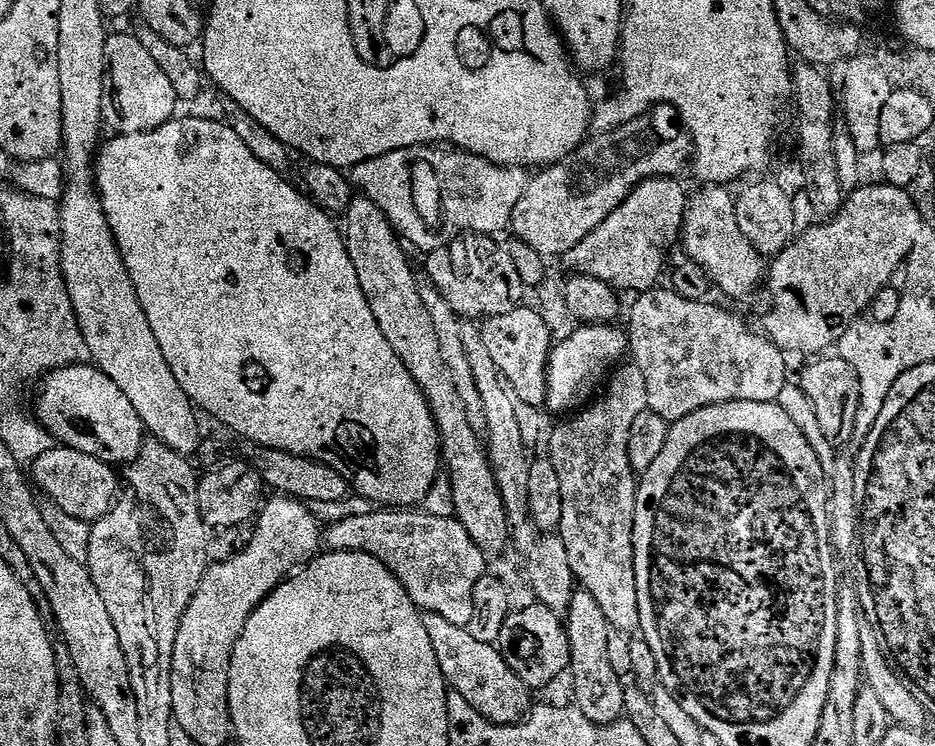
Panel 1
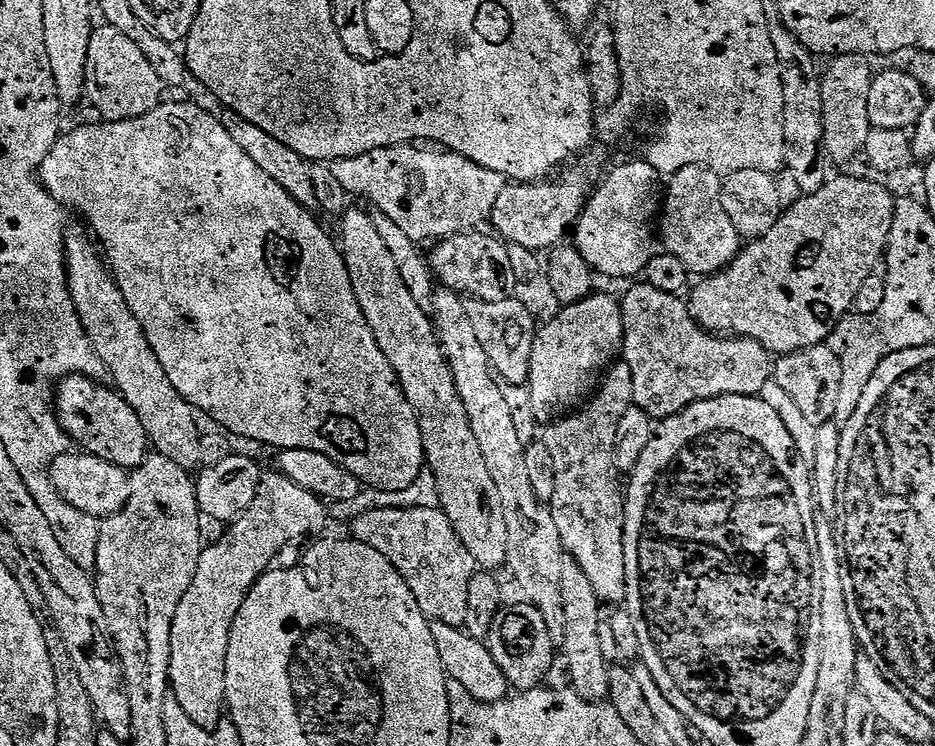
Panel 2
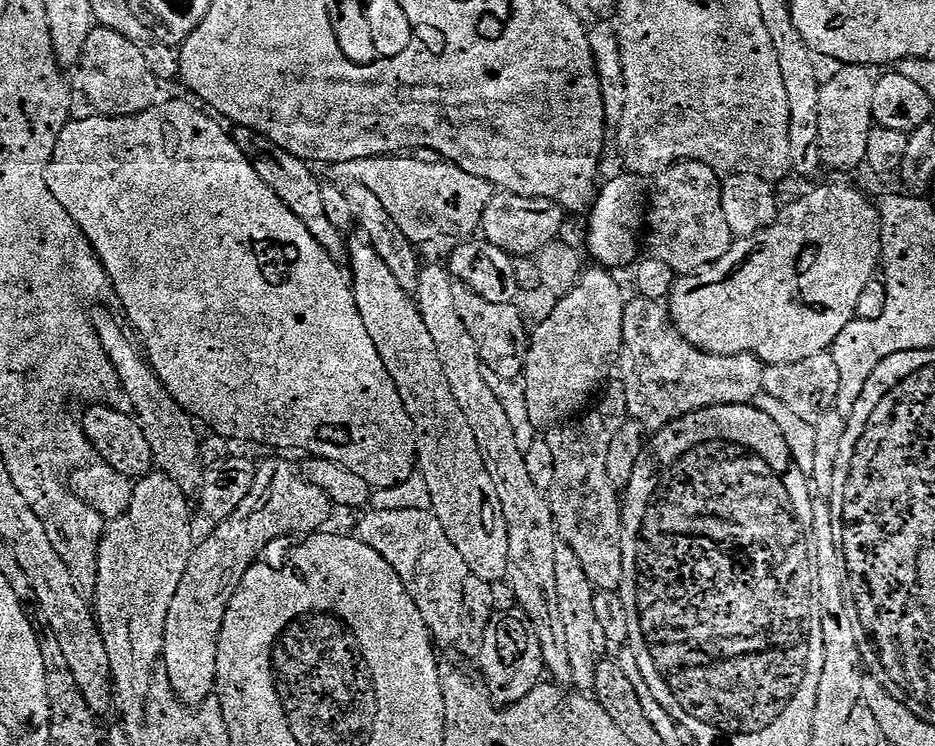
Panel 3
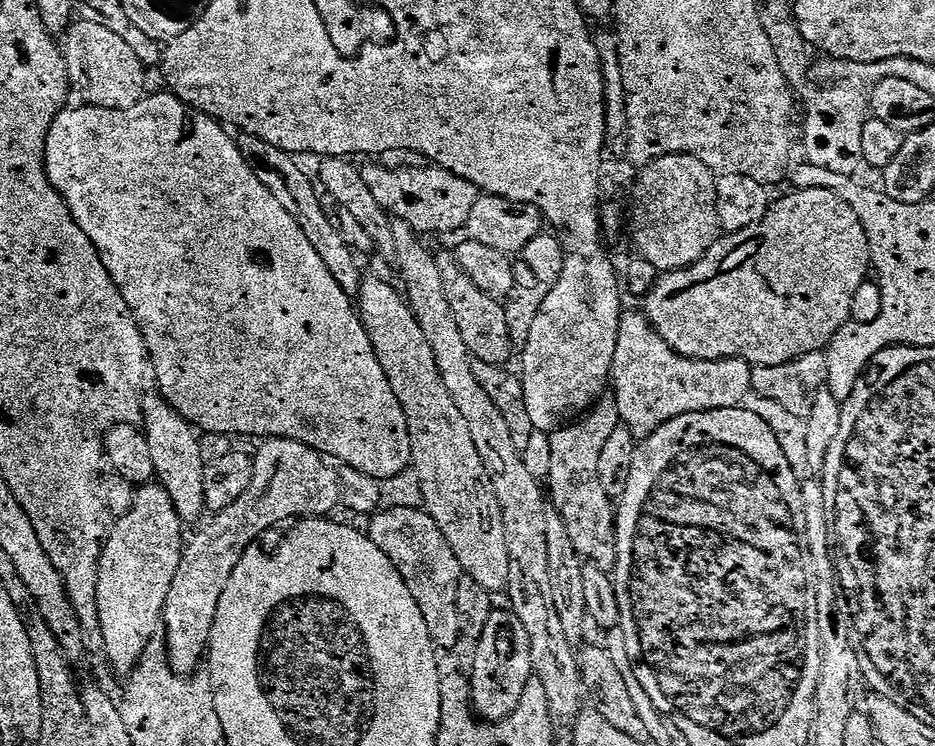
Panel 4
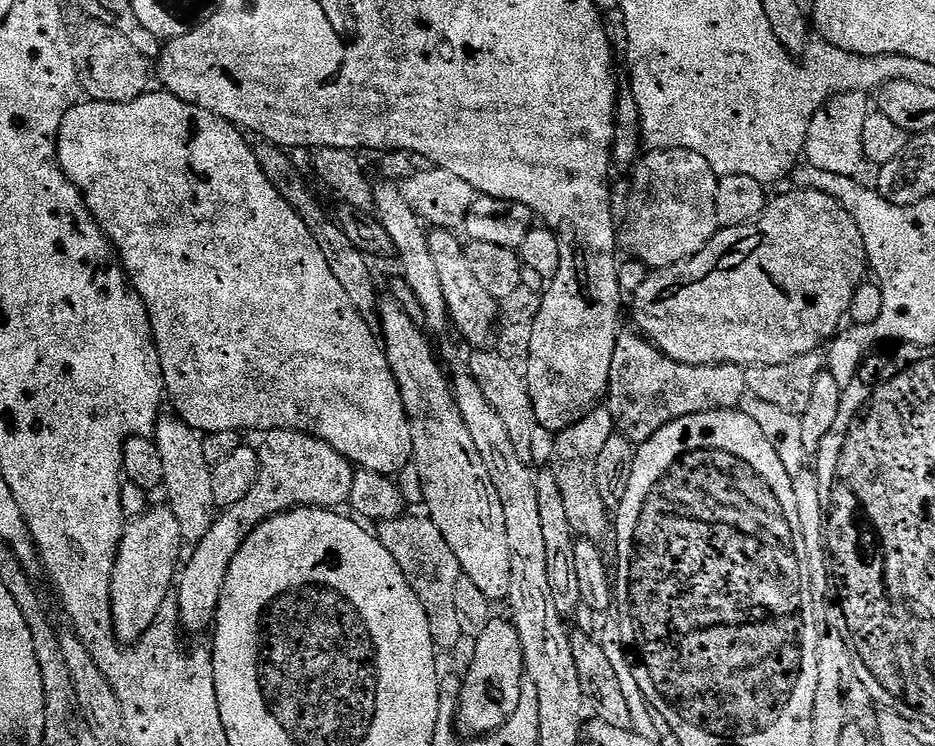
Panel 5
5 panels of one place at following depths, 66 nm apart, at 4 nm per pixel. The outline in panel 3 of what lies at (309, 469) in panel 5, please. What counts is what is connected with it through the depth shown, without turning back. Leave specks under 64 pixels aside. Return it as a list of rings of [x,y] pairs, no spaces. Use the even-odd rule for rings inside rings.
[[[274,461],[267,467],[261,467],[254,483],[242,498],[242,502],[230,514],[228,520],[215,525],[195,545],[189,566],[182,574],[181,585],[177,594],[170,602],[169,614],[166,616],[164,650],[162,653],[162,668],[168,674],[168,681],[176,697],[185,704],[202,705],[213,695],[216,686],[216,663],[218,662],[218,638],[222,630],[222,622],[226,616],[230,598],[236,593],[246,570],[257,559],[256,556],[267,544],[275,542],[279,536],[288,536],[291,532],[311,534],[321,531],[324,524],[334,513],[334,505],[314,482],[304,476],[303,471],[296,464],[289,466]]]

